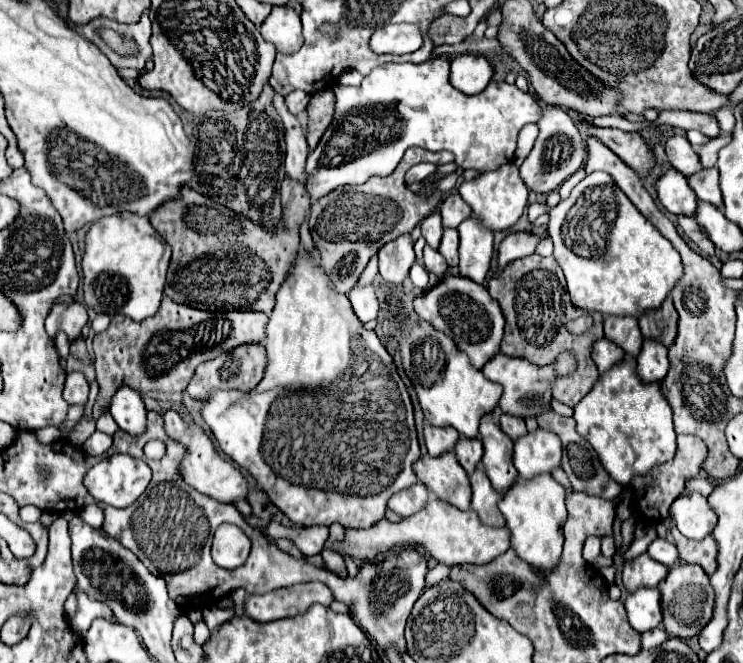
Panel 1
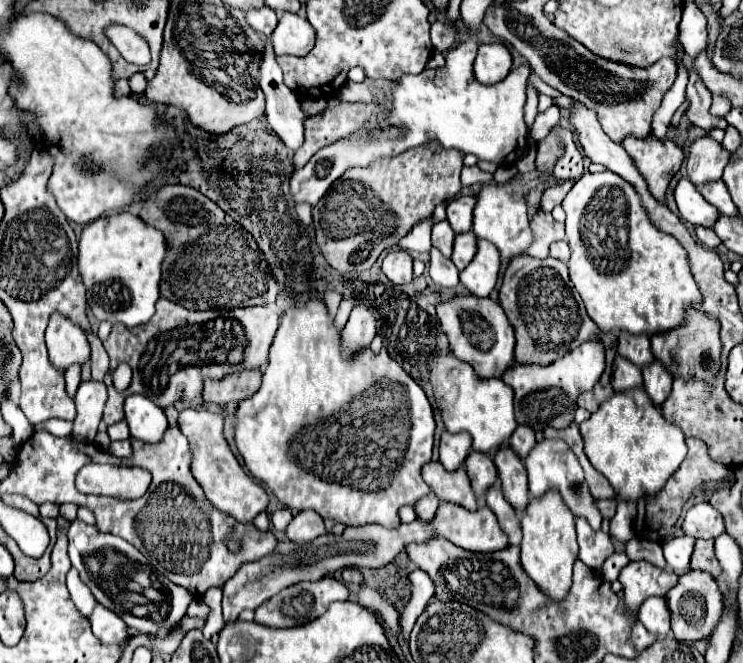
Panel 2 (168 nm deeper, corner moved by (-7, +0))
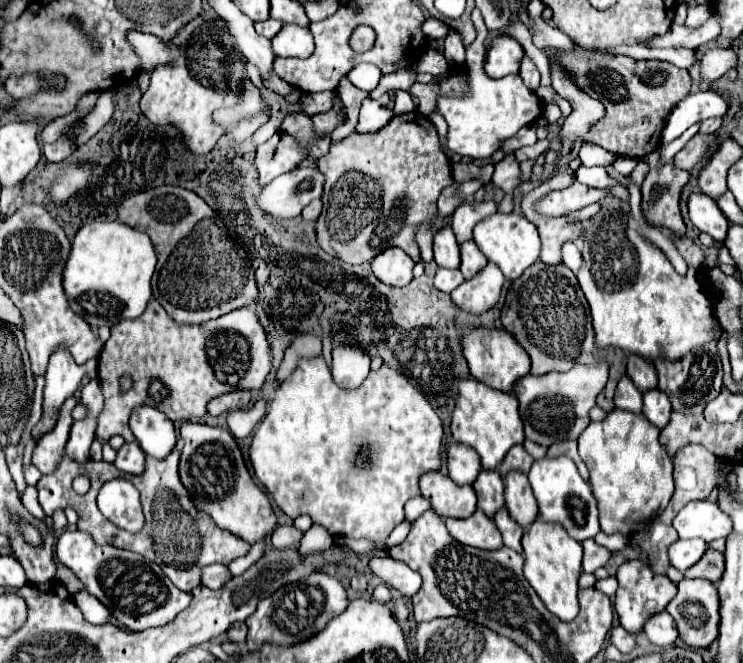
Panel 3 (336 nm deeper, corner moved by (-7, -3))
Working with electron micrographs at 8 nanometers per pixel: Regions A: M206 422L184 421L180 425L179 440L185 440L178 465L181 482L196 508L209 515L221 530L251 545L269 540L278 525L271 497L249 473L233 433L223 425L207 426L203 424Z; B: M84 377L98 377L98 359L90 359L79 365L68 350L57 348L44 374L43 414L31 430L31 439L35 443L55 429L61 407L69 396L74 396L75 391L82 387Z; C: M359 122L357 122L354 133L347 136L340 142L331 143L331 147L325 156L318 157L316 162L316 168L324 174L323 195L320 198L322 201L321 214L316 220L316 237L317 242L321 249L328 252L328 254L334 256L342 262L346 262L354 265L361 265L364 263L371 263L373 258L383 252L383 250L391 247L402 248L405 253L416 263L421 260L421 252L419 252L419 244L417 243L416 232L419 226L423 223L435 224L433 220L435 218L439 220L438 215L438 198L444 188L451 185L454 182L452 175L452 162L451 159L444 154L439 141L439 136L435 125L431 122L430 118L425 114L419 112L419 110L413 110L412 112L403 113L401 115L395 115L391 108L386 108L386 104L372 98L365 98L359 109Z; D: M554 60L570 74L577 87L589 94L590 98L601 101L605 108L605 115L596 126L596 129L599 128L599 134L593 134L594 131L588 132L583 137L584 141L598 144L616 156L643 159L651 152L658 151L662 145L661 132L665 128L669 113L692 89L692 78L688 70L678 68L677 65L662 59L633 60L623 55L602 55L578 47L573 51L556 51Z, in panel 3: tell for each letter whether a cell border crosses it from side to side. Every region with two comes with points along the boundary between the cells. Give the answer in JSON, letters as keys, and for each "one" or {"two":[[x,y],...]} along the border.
{"A":"one","B":"one","C":{"two":[[395,116],[377,131],[362,134],[354,133]]},"D":"one"}

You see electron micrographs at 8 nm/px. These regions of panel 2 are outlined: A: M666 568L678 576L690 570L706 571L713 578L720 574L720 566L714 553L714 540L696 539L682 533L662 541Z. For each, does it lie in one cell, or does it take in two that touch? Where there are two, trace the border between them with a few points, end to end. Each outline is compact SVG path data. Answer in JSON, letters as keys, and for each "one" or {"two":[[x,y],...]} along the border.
{"A":{"two":[[696,539],[689,557],[690,569]]}}

